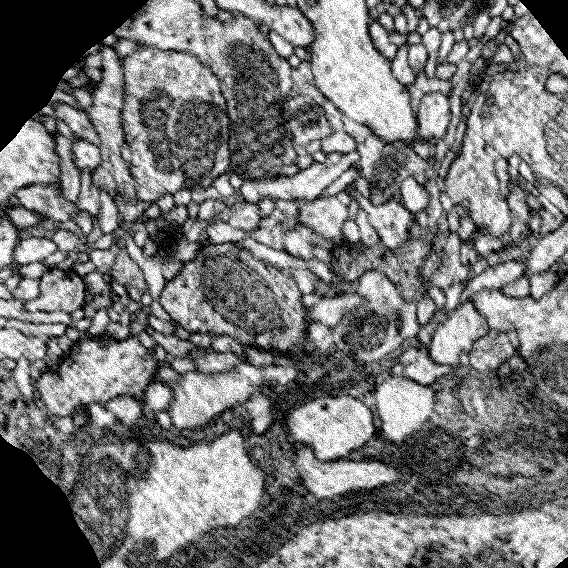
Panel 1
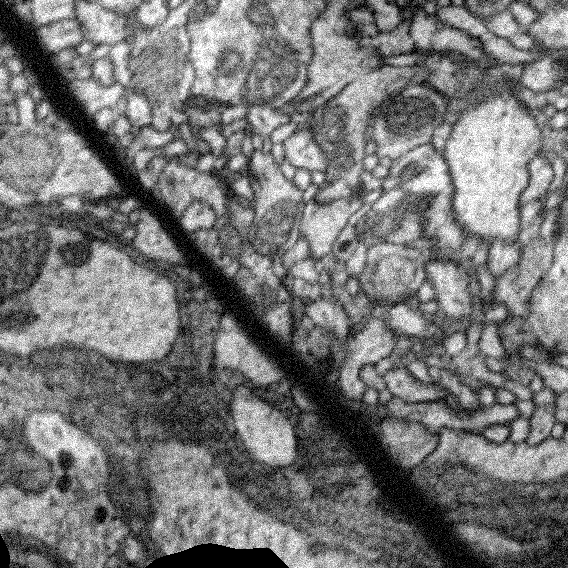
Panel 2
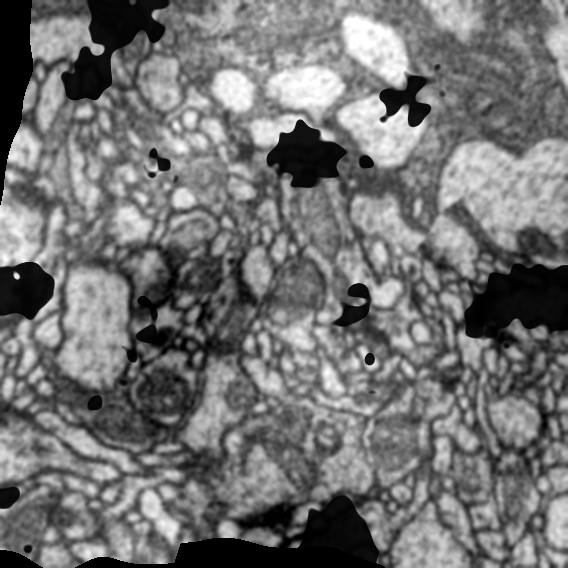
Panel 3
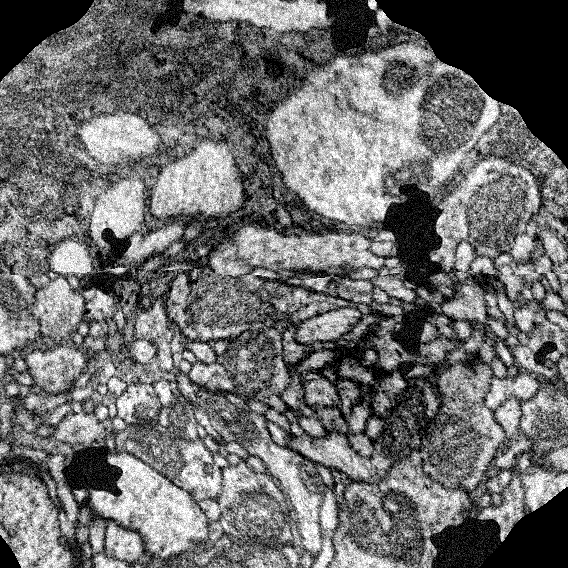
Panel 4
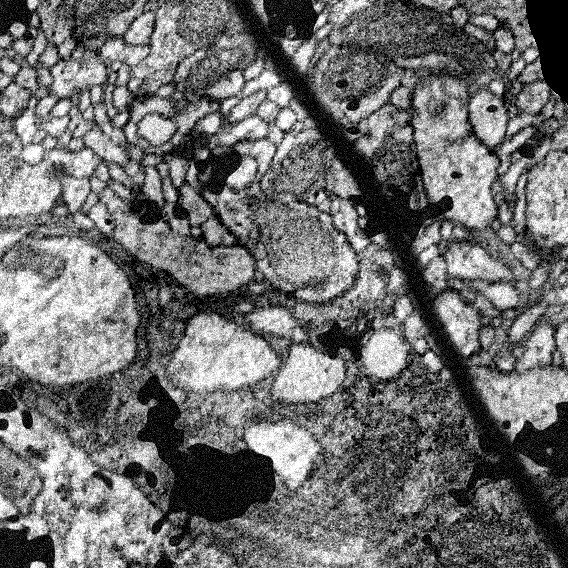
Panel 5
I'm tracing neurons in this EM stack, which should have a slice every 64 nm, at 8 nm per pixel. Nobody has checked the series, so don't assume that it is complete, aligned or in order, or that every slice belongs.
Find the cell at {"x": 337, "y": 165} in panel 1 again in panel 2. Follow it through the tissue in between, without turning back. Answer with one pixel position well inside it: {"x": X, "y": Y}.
{"x": 301, "y": 151}

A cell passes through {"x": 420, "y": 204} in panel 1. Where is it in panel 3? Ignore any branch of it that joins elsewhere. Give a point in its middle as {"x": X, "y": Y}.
{"x": 133, "y": 230}

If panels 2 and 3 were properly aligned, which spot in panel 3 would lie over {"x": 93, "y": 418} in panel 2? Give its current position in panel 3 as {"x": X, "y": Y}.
{"x": 553, "y": 98}

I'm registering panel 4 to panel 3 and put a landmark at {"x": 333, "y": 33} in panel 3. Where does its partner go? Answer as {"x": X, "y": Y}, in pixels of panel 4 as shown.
{"x": 95, "y": 160}

